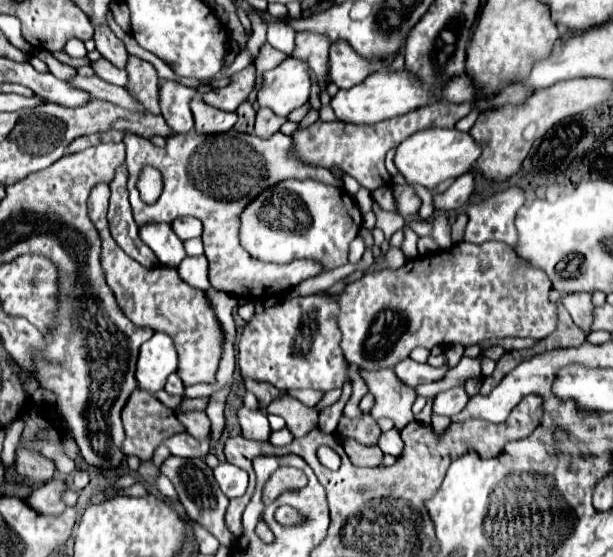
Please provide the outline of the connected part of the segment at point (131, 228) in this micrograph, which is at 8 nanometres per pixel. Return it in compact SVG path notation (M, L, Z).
M124 163L120 165L120 169L116 169L116 177L110 181L110 193L112 193L108 209L110 233L116 239L116 243L124 249L124 253L128 253L144 267L154 267L158 263L156 255L138 237L138 225L132 217L126 181L128 181L128 167Z

